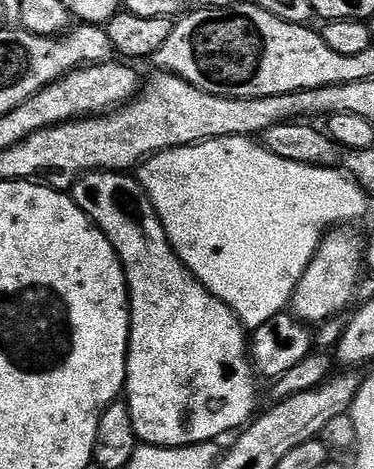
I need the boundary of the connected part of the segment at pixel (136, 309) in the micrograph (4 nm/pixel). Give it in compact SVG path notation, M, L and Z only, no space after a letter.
M99 171L96 173L86 173L83 175L72 190L72 196L80 211L88 215L88 219L98 228L100 232L112 243L116 255L122 264L122 270L126 276L126 290L130 293L130 342L128 343L128 355L126 356L126 387L124 390L124 400L132 415L132 427L136 431L139 442L148 445L162 445L168 447L184 447L185 445L195 445L205 441L217 442L218 437L225 435L229 429L238 431L243 428L255 416L258 405L258 385L254 382L256 370L254 362L250 360L248 348L248 329L239 319L237 312L231 309L227 302L223 301L217 293L209 293L203 285L188 271L188 267L176 255L160 219L156 215L150 196L142 190L141 185L133 176L122 171Z

